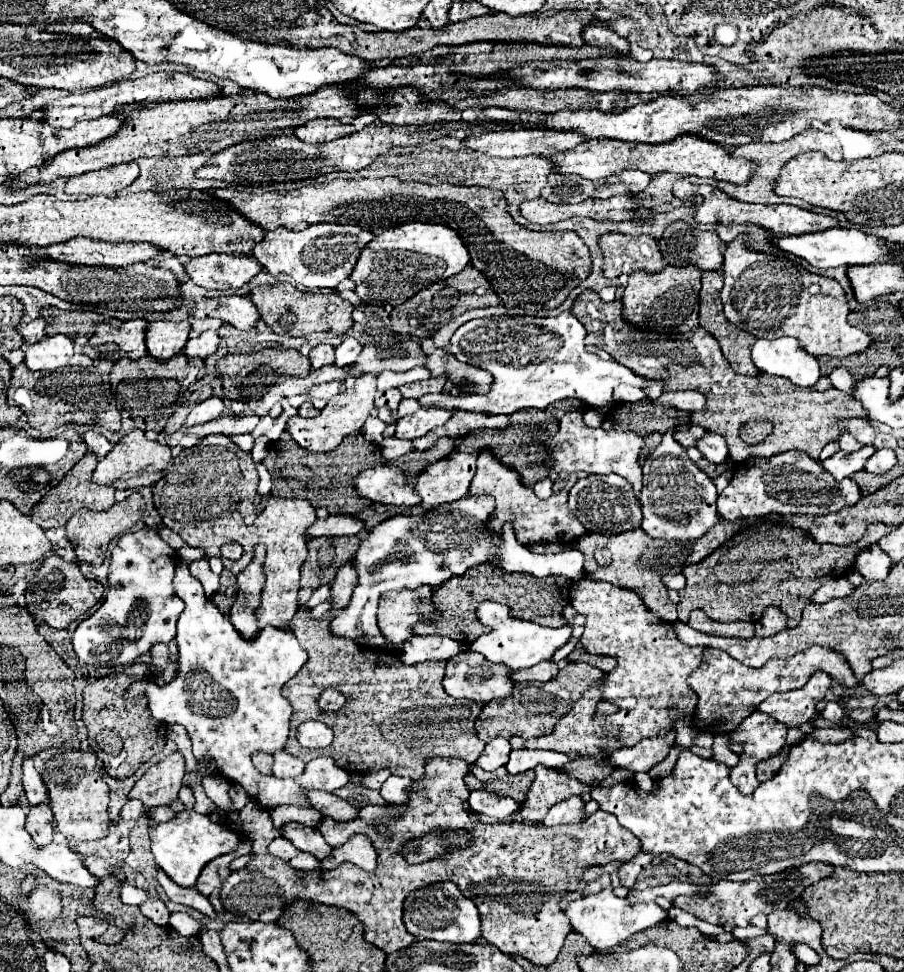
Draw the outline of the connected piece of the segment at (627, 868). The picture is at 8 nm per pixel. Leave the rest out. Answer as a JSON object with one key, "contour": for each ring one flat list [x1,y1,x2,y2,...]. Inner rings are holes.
{"contour":[[637,854,633,860,625,862,621,868,619,868,619,878,621,878,621,886,625,886,627,890,633,890,635,882,637,882,637,876,641,874,641,870,651,862,651,854]]}

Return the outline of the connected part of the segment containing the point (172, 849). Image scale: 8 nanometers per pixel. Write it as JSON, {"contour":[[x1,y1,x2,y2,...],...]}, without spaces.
{"contour":[[183,810,159,826,149,826,149,838,157,866,179,886,195,886,201,868,209,860,233,852,239,842,237,832,229,828,227,822,211,822,195,810]]}

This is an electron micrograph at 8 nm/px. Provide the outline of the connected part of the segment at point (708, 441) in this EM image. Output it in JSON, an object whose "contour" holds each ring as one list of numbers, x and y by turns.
{"contour":[[705,432,703,438,697,440,697,450,713,464,719,464,723,462,727,456,729,456,729,450,727,450,727,444,725,444,725,438,721,434,711,434,711,432]]}

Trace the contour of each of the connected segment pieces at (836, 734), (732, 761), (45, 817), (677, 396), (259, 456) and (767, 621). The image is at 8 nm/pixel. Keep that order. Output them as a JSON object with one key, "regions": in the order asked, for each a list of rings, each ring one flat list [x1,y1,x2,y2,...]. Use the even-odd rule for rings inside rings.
{"regions":[[[823,728,823,730,813,730,807,736,825,744,825,742,845,742,845,740,853,738,855,732,851,728]],[[715,734,711,750,713,750,713,758,717,762,725,762,729,768,733,768,739,760,739,756,729,748,729,736,727,734]],[[41,804,41,806,33,806,27,814,27,824,25,824,27,832,33,836,33,840,37,842,37,846,47,846,53,842,53,830,55,830,55,822,53,822,53,812,49,806]],[[687,390,687,392,665,392,661,398,655,400,657,406,675,406,679,410,687,410,687,412,697,412,705,406,705,398,703,394,695,392,695,390]],[[259,436,255,438,255,446,253,446,253,462,263,462,263,458,269,452,269,440,267,436]],[[767,606,767,610,763,612,763,618,759,618,759,622,755,622,755,634,757,637,775,636,777,632,786,628,787,614,781,614,779,608,775,606]]]}

